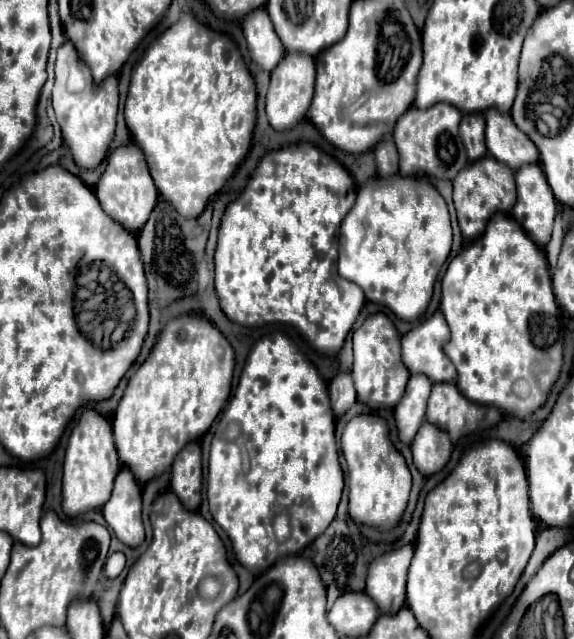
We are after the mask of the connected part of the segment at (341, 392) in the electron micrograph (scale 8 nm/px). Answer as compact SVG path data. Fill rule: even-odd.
M338 373L330 381L330 401L334 417L342 417L356 403L356 389L352 387L350 373Z

